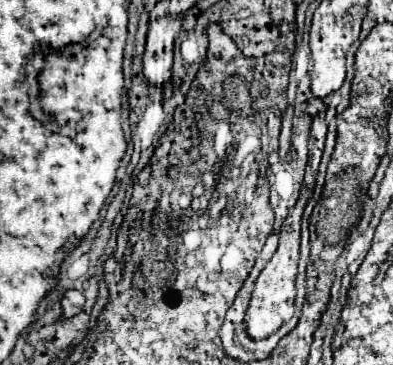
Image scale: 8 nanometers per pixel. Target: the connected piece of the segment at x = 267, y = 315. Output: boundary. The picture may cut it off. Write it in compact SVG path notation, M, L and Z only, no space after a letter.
M305 191L297 199L295 207L289 211L289 215L283 221L281 233L279 233L279 249L271 257L271 261L265 265L261 275L255 281L255 289L251 295L249 309L245 313L245 333L251 339L267 339L273 335L283 323L287 323L293 317L293 305L295 305L295 277L297 277L297 261L299 261L299 241L301 241L301 215L307 203Z

